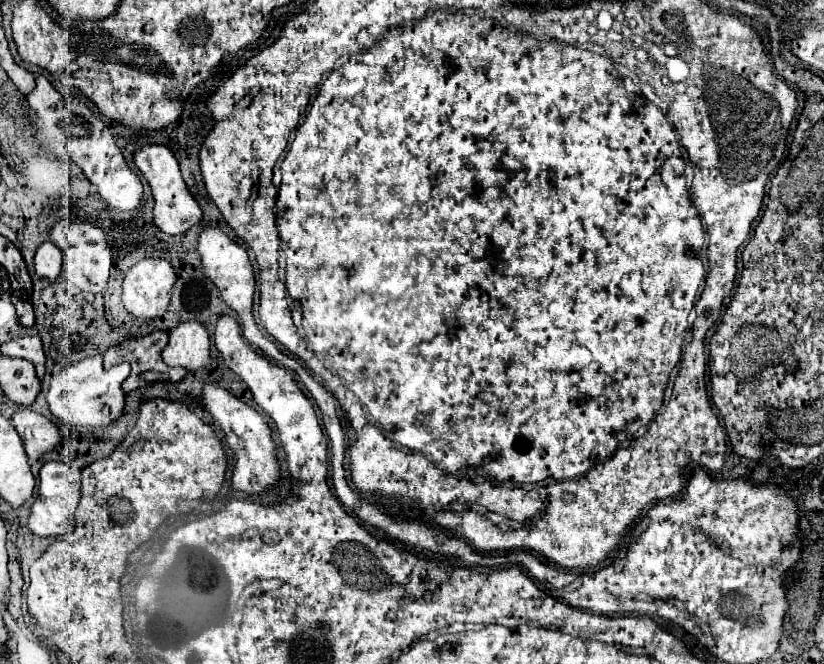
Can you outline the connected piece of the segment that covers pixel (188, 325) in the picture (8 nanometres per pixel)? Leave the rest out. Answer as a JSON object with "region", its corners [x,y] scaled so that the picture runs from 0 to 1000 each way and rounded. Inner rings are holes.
{"region":[[[225,485],[205,500],[205,518],[198,527],[203,551],[220,551],[225,557],[249,557],[256,548],[254,503],[242,485]]]}

